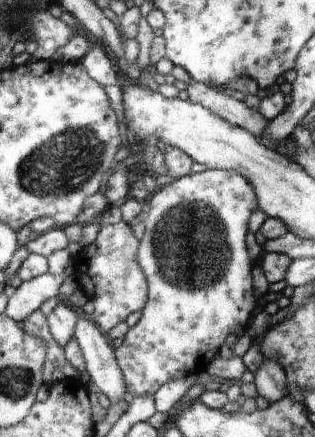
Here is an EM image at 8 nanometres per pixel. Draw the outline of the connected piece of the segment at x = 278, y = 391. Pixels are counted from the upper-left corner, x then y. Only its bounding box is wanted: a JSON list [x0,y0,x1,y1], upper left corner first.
[254,359,288,404]

